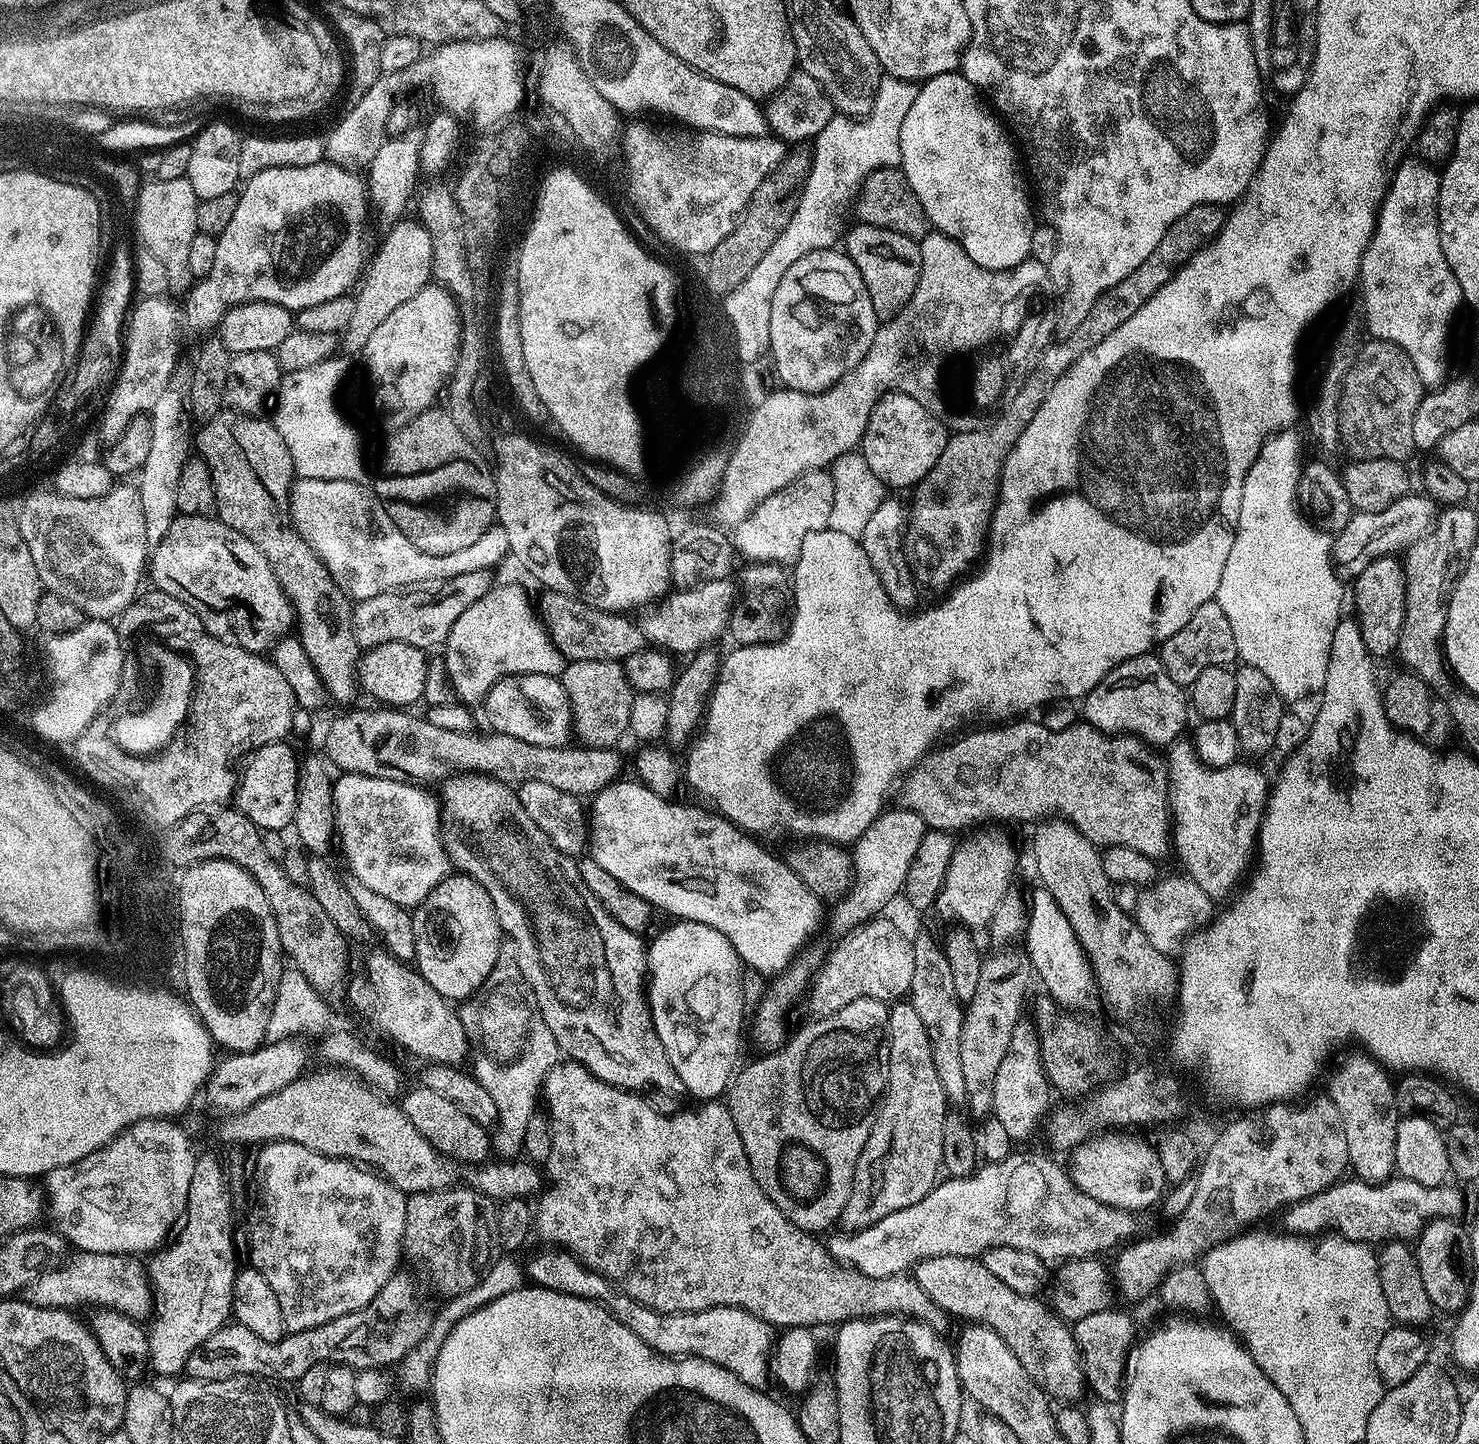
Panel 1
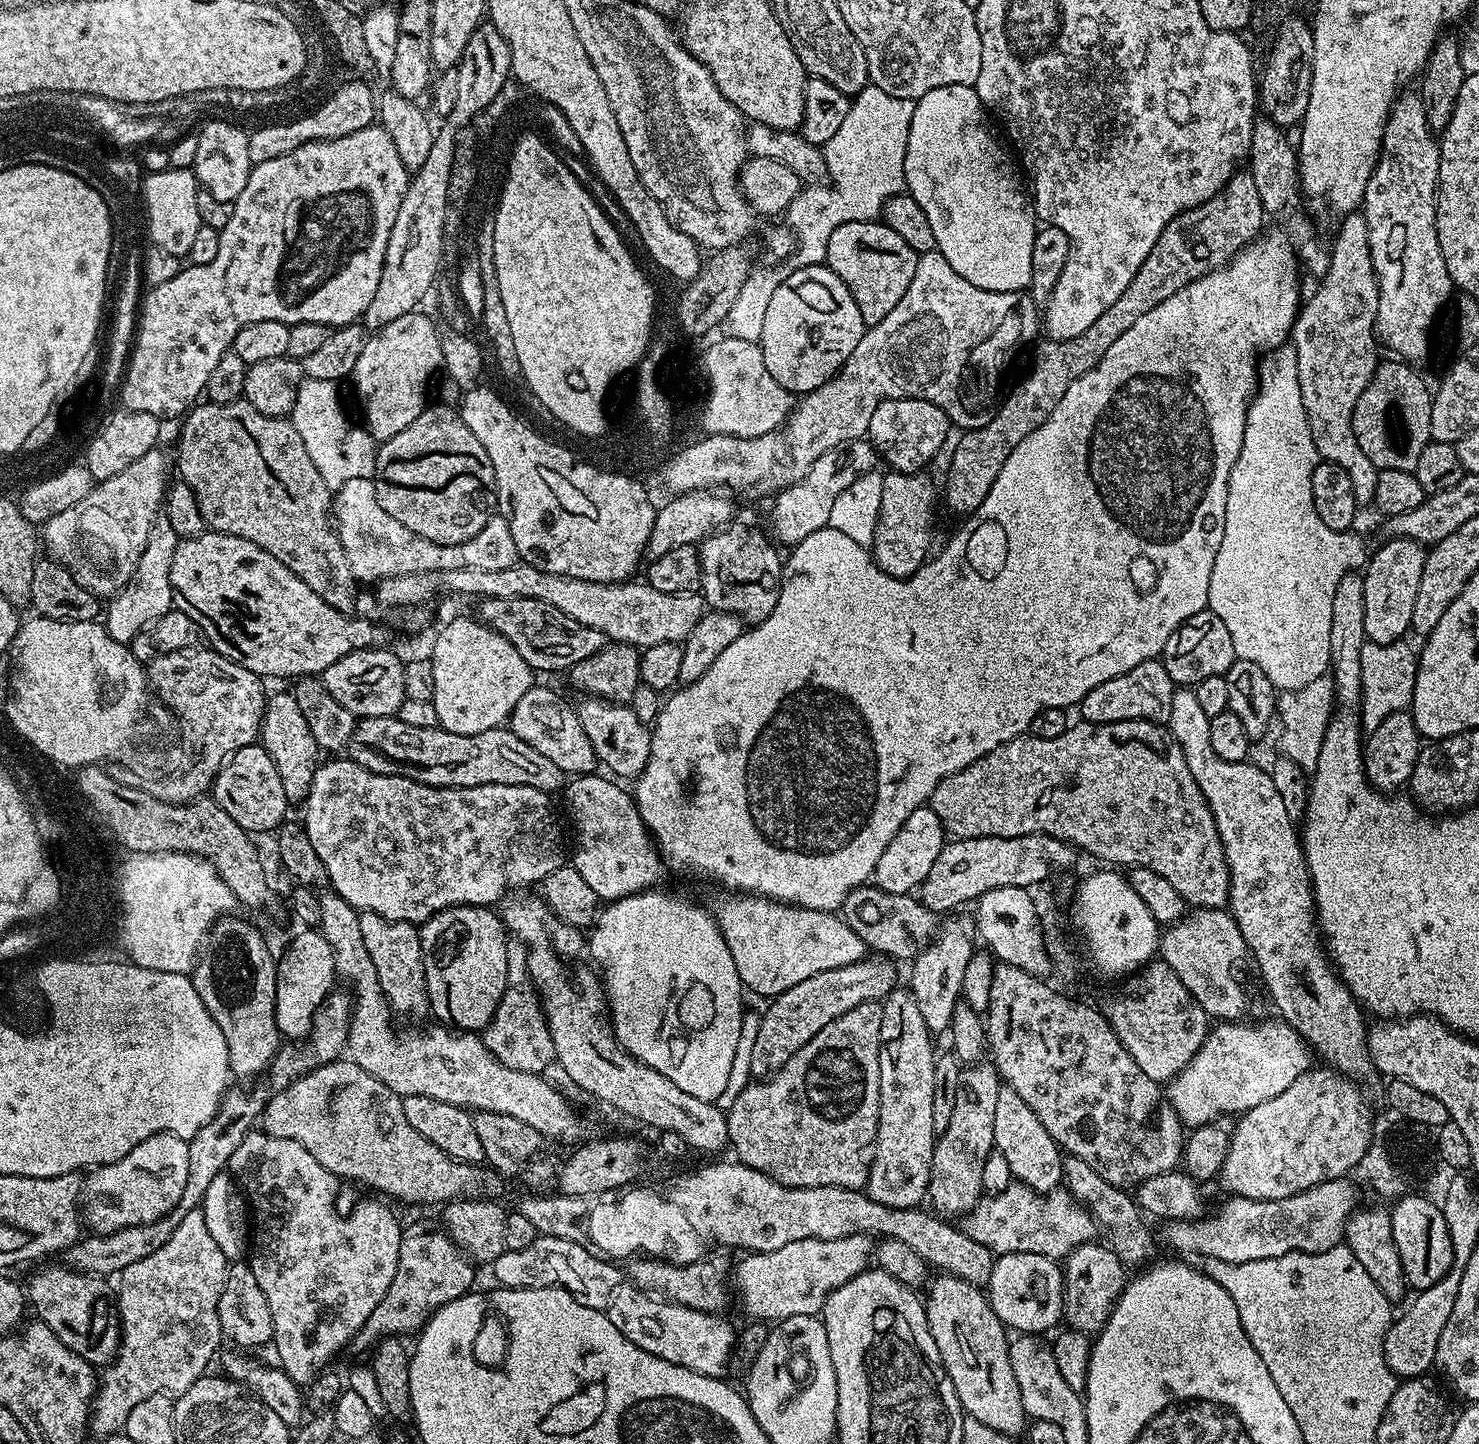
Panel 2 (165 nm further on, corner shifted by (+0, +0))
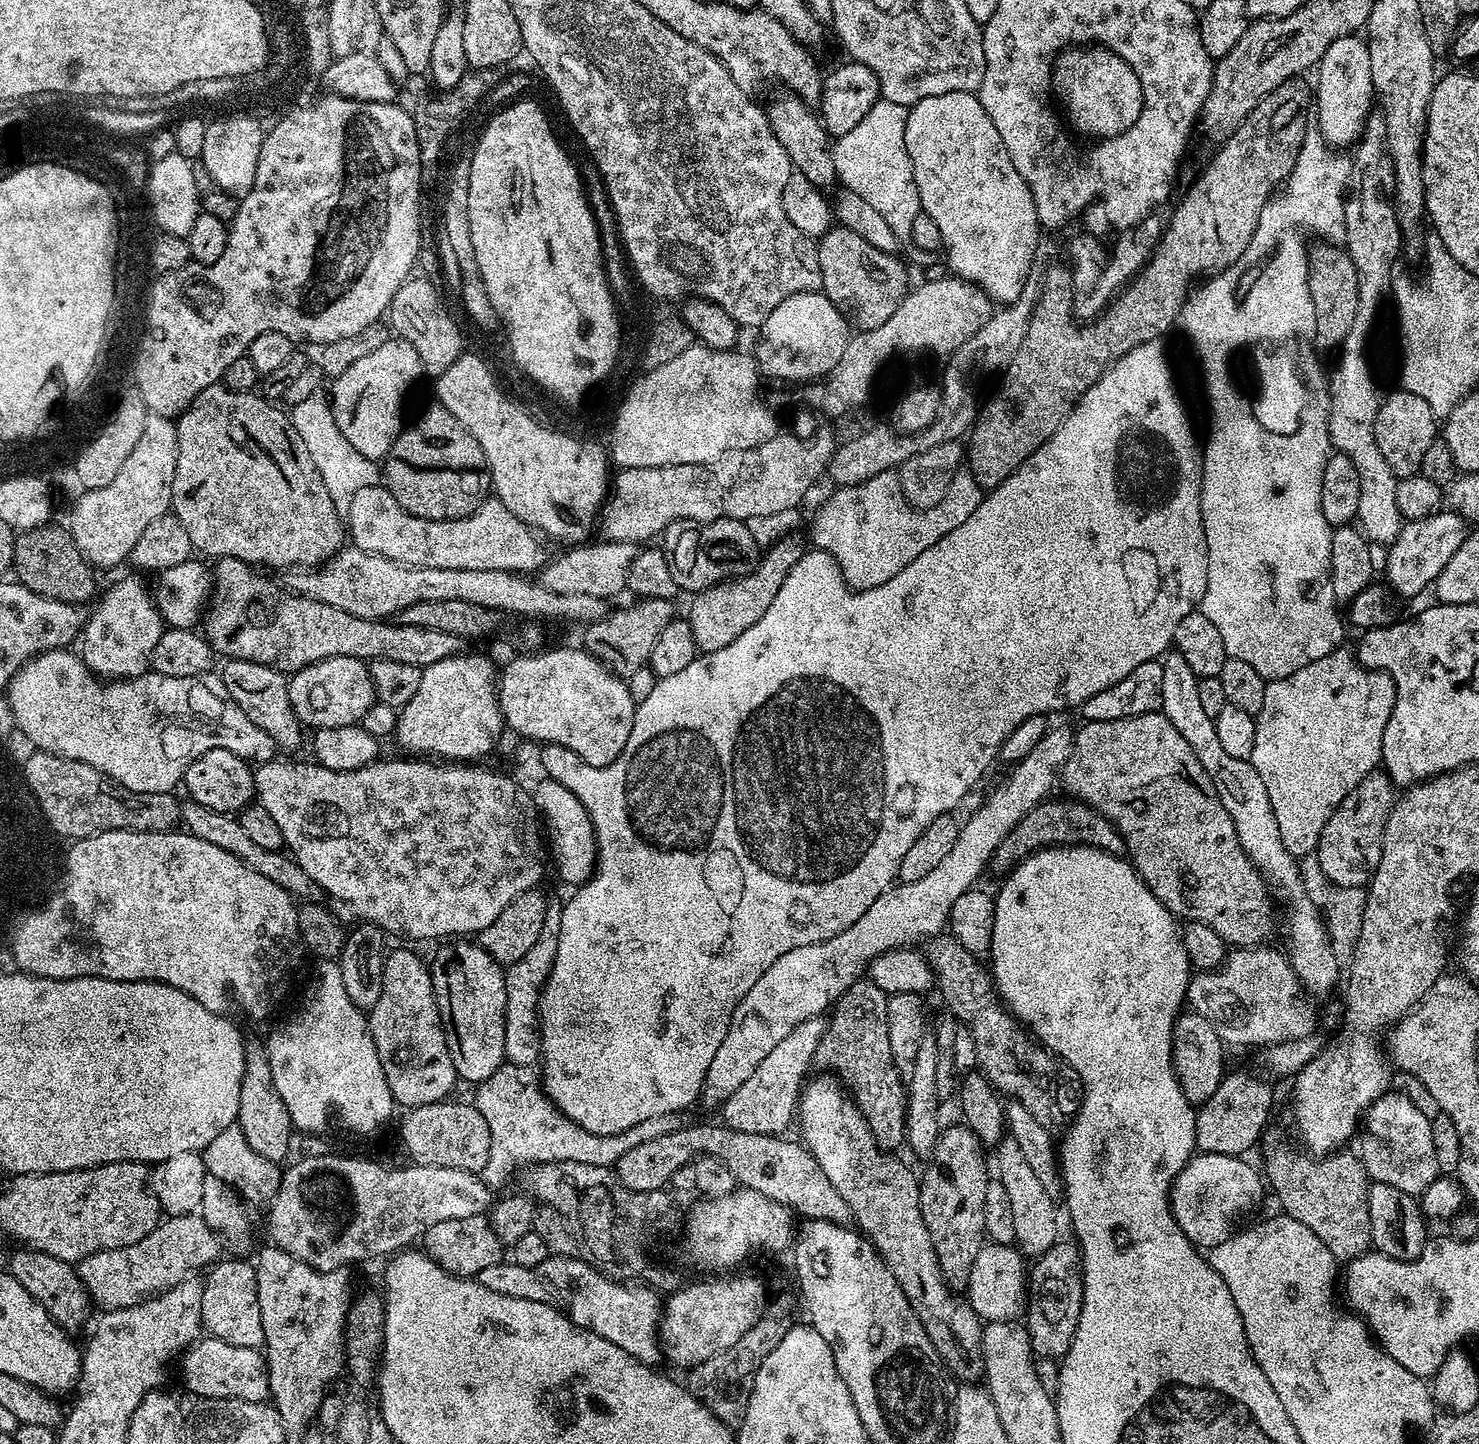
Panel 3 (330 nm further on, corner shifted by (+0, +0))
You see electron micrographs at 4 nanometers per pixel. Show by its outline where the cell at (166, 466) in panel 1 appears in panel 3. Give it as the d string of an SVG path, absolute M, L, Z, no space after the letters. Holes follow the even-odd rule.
M132 574L136 576L124 576L104 597L99 597L100 605L97 606L96 610L85 619L84 630L82 633L82 641L84 640L84 649L82 649L82 655L84 658L84 664L91 672L95 672L97 676L101 678L107 678L108 680L130 680L134 676L143 676L145 672L149 671L150 661L154 654L154 646L158 646L158 638L162 638L162 634L166 630L164 619L160 616L160 612L156 609L156 602L153 593L144 585L145 577L140 574Z

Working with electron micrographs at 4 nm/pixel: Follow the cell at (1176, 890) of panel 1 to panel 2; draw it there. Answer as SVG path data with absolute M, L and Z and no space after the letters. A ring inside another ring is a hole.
M1196 908L1189 911L1175 924L1169 924L1163 929L1158 940L1158 952L1170 970L1182 978L1182 986L1190 990L1190 994L1200 1003L1209 1018L1216 1022L1236 1022L1243 1017L1240 1015L1248 1008L1248 992L1236 977L1236 967L1243 956L1249 955L1249 951L1242 938L1242 930L1238 930L1231 912L1224 908Z

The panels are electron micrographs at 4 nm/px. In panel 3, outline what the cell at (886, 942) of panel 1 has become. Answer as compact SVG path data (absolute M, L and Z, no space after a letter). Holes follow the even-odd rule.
M819 1017L794 1026L794 1030L790 1030L790 1034L786 1034L786 1038L782 1038L782 1042L778 1042L774 1050L762 1058L762 1062L758 1062L754 1074L750 1074L750 1078L746 1078L746 1082L742 1082L742 1086L738 1086L738 1090L722 1102L723 1123L734 1130L751 1134L779 1136L787 1133L791 1124L793 1127L800 1090L809 1075L808 1067L813 1067L825 1027L825 1021Z

